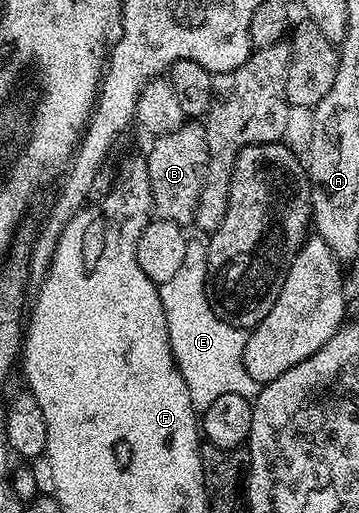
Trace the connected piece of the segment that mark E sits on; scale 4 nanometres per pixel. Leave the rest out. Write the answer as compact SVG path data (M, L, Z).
M188 240L181 268L170 277L169 283L159 286L159 294L165 307L165 323L169 327L169 343L173 359L181 371L181 379L185 379L185 387L189 387L189 403L193 403L195 410L202 411L209 407L209 403L214 403L220 395L245 395L253 399L258 395L261 386L253 379L253 375L249 375L249 371L245 371L243 356L247 333L225 323L213 311L207 280L207 241L199 240L201 241Z

